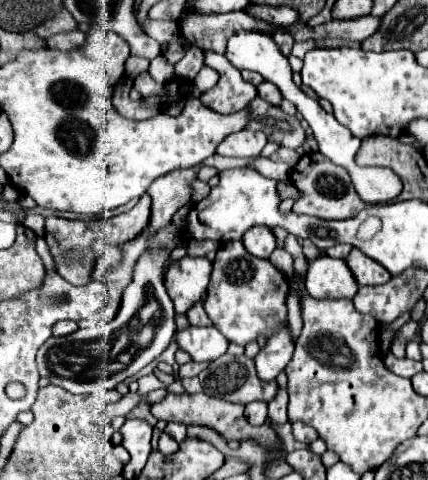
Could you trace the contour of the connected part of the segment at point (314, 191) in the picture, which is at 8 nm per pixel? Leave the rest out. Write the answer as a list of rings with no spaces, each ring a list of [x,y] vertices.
[[[319,152],[305,154],[293,168],[291,180],[303,192],[303,196],[297,198],[293,206],[293,210],[299,214],[309,214],[325,220],[347,220],[365,208],[365,202],[361,202],[355,188],[351,186],[351,178],[347,170],[325,160]]]

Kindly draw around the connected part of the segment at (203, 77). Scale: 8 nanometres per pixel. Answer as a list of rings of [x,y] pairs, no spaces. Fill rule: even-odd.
[[[203,66],[201,70],[199,70],[199,74],[195,76],[195,86],[201,90],[201,92],[207,92],[209,88],[213,88],[215,84],[217,84],[217,80],[219,80],[219,74],[213,70],[213,68],[209,68],[209,66]]]

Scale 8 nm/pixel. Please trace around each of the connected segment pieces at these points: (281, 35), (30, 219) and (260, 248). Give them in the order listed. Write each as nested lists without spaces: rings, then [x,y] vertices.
[[[279,30],[279,32],[273,36],[273,40],[275,40],[275,44],[279,46],[279,50],[281,50],[283,56],[290,55],[291,49],[293,48],[293,38],[287,34],[287,30]]]
[[[27,214],[23,218],[23,226],[27,226],[29,230],[33,230],[37,236],[43,236],[43,228],[45,228],[45,218],[39,214]]]
[[[265,226],[249,228],[249,232],[245,232],[245,236],[243,236],[243,244],[245,244],[247,252],[257,258],[269,258],[271,252],[277,248],[273,230],[269,230]]]

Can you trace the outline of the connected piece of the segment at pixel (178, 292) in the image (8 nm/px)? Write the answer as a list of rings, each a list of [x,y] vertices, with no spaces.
[[[185,256],[169,268],[165,276],[165,288],[169,298],[173,300],[175,314],[187,314],[187,310],[193,308],[193,304],[203,300],[209,276],[211,262],[207,258]]]

